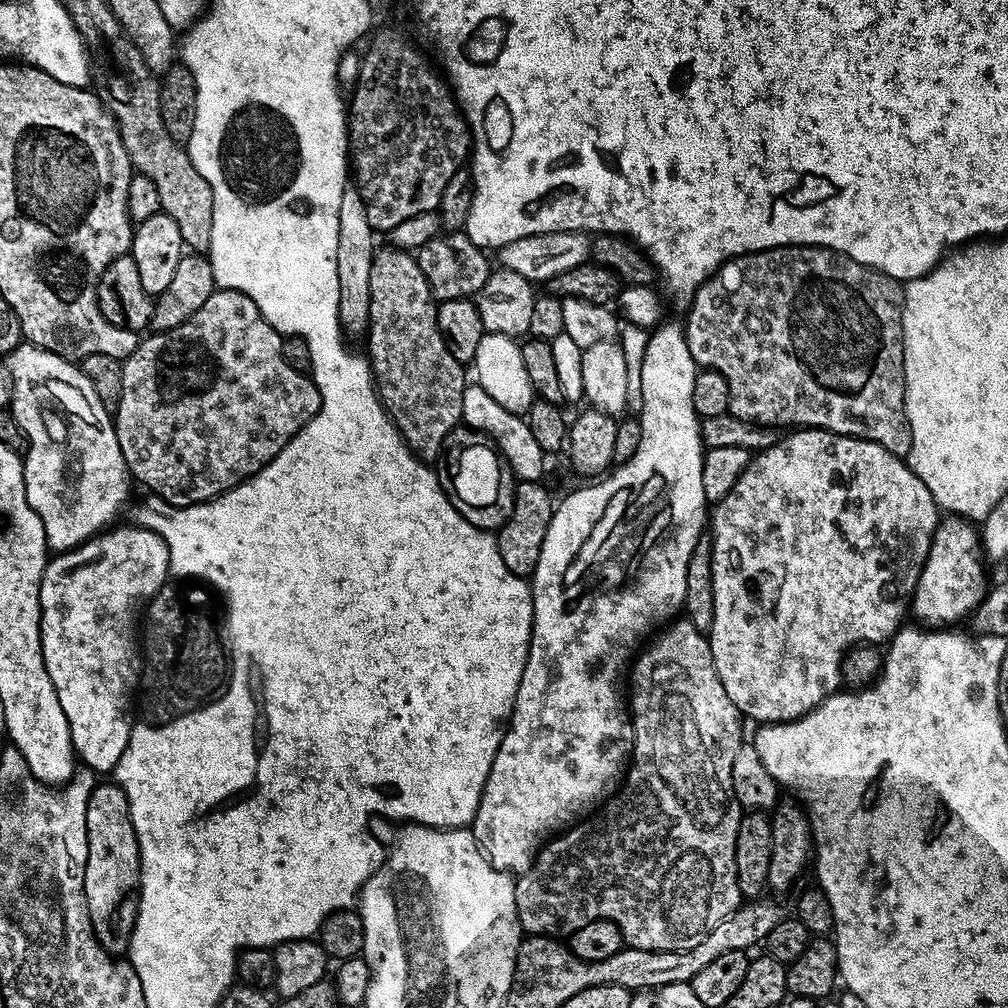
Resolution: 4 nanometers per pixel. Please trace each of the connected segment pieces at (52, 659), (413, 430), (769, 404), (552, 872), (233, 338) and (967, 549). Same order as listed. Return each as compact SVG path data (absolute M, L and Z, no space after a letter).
M117 526L109 527L107 530L91 536L84 544L79 544L76 548L71 548L69 552L62 552L53 555L49 559L48 564L44 568L44 573L42 574L42 586L40 587L40 637L42 638L42 658L46 662L46 674L50 674L50 682L54 682L54 690L58 694L58 702L62 702L62 714L66 714L66 722L70 726L70 738L72 739L72 747L79 759L83 761L87 767L91 768L93 772L97 774L103 774L103 772L111 773L115 769L116 764L122 758L122 750L126 750L126 742L130 738L132 733L132 725L134 723L133 717L128 717L128 711L132 708L132 688L134 692L134 685L138 680L138 668L135 668L132 663L136 660L136 652L132 649L132 627L136 624L136 615L141 615L142 609L145 607L147 601L151 600L161 588L165 587L170 580L170 569L168 567L168 547L166 542L162 539L157 532L151 532L148 528L141 528L139 526L131 526L132 528L116 528Z
M385 247L377 251L370 266L370 318L366 333L366 359L372 365L372 379L376 382L380 405L408 443L410 451L425 462L432 462L443 453L446 434L450 434L452 429L461 423L466 368L456 361L450 350L446 350L446 342L442 342L442 334L436 321L438 301L432 295L426 282L426 274L422 274L415 255L401 248Z
M765 246L761 252L736 254L731 260L723 261L695 289L692 298L688 324L683 325L684 339L690 346L693 365L701 369L712 368L715 372L720 372L722 378L726 378L730 386L730 406L727 410L729 416L751 424L762 424L766 428L779 429L780 424L792 424L788 426L824 428L827 432L837 432L843 436L859 436L862 440L869 440L890 450L890 454L907 457L912 448L912 431L904 409L904 290L897 277L887 276L878 268L867 268L849 253L835 252L827 246Z
M676 618L667 625L668 629L635 657L632 668L632 704L630 703L630 732L634 739L630 744L630 767L627 769L626 777L623 779L624 791L620 796L616 796L604 808L604 813L597 818L593 824L577 823L570 832L565 831L558 840L552 841L550 844L545 843L540 851L535 855L531 867L525 869L523 874L516 880L516 909L518 910L518 918L520 919L521 929L525 933L534 936L550 936L559 937L559 932L570 934L574 930L578 930L582 926L586 926L586 922L594 922L595 920L609 920L617 924L624 935L624 943L627 947L637 948L638 950L650 950L651 952L685 952L694 947L694 942L688 940L688 936L696 936L694 930L684 932L680 928L680 922L674 922L674 910L664 910L664 904L668 904L672 900L672 896L668 898L670 892L660 890L662 882L658 882L666 868L676 868L678 862L686 856L712 856L714 864L718 868L722 868L718 874L718 878L726 878L726 880L716 880L716 884L710 884L706 888L724 888L724 890L716 890L716 892L740 892L738 886L738 874L736 873L736 839L738 838L738 826L740 825L740 817L742 815L742 807L732 793L731 778L727 771L716 772L716 760L731 761L735 755L738 745L741 743L740 724L742 717L739 710L734 706L734 702L730 702L730 698L726 694L726 686L722 686L722 678L718 678L716 667L714 666L714 658L712 651L708 645L708 636L703 632L699 632L687 618Z
M229 288L212 292L210 298L202 302L202 310L198 310L190 319L182 322L182 326L145 335L137 343L134 354L130 354L127 360L123 361L122 398L114 413L118 446L122 446L122 458L126 462L131 479L135 483L137 480L138 483L145 484L153 492L150 492L151 495L163 500L165 504L170 504L173 508L185 508L191 504L215 500L223 492L229 492L234 486L249 480L255 472L262 470L262 466L269 464L282 450L282 446L286 446L286 442L290 442L290 438L294 438L294 434L298 434L298 430L306 426L306 422L310 422L310 418L318 414L320 409L318 386L313 382L311 375L294 370L290 362L286 362L284 341L285 337L276 332L274 326L270 326L270 322L266 322L266 318L258 310L258 306L254 306L249 296Z
M944 518L936 525L936 533L930 546L930 554L924 563L924 569L916 583L916 593L912 596L910 605L911 615L917 616L919 623L924 626L952 626L955 620L967 617L976 611L980 601L986 595L984 584L984 560L982 555L982 536L979 531L964 518Z

